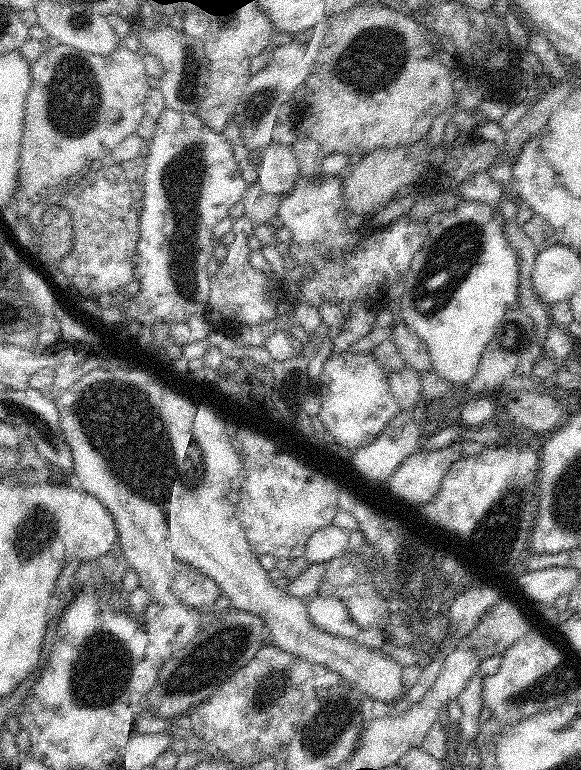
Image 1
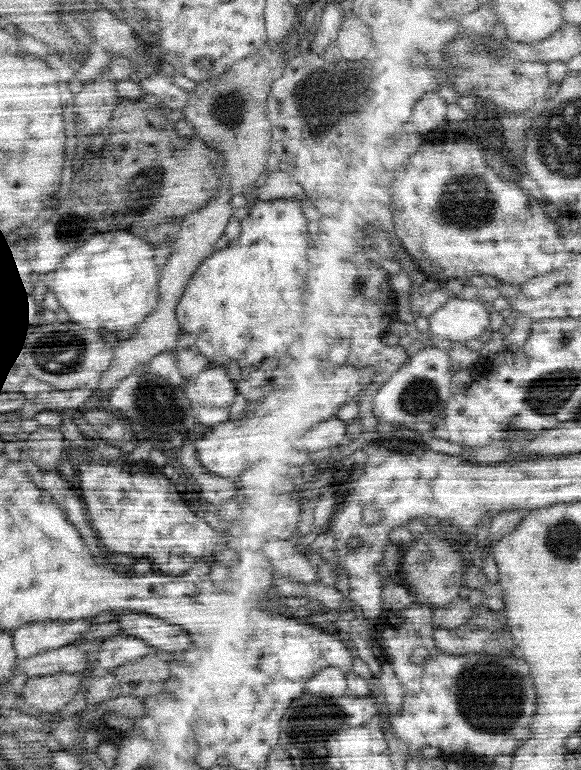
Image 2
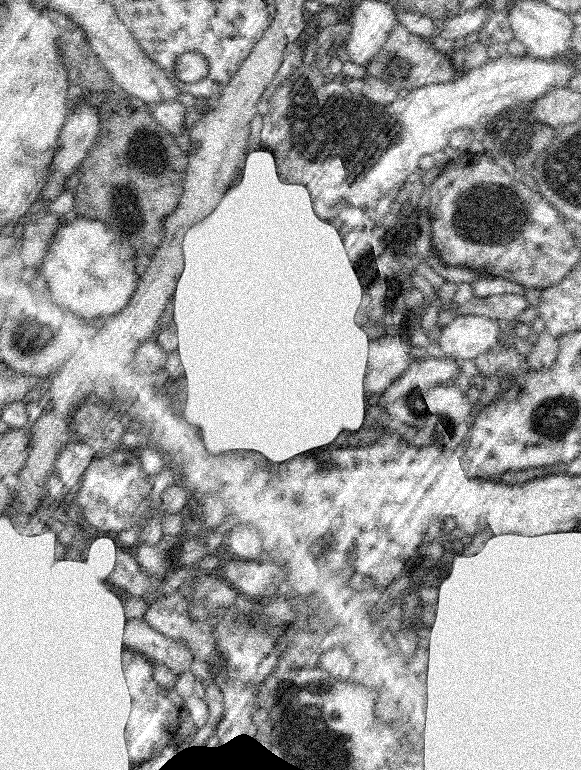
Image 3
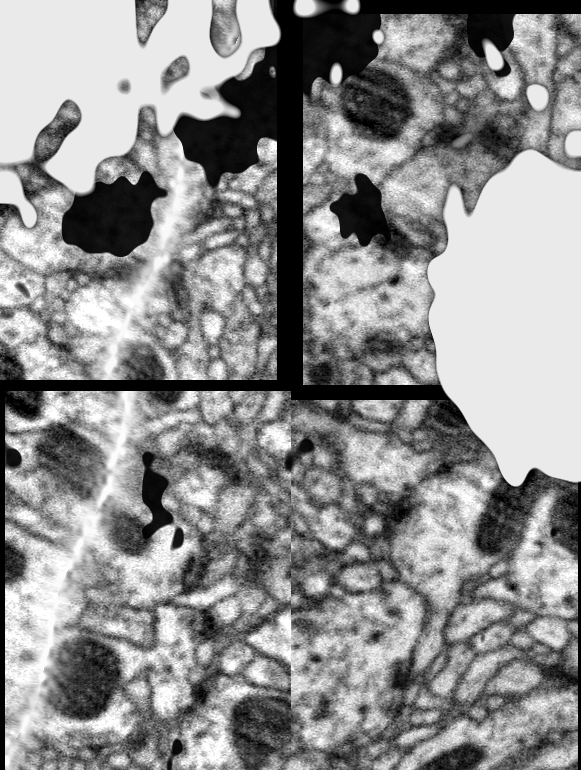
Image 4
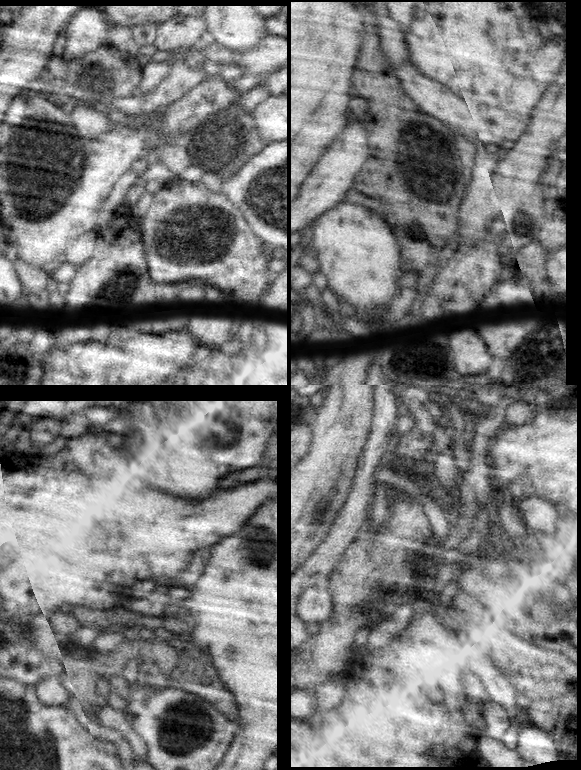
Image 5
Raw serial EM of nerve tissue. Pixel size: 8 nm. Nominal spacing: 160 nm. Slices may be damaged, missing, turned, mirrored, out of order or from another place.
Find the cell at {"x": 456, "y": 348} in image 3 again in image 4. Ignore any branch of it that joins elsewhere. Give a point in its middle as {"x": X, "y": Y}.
{"x": 92, "y": 310}

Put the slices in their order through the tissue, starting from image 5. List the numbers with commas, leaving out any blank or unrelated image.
5, 3, 2, 4, 1

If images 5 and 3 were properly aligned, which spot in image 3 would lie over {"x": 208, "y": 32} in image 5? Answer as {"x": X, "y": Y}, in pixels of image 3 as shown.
{"x": 504, "y": 19}

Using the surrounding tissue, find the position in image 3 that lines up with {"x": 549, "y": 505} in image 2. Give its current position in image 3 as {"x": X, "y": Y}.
{"x": 565, "y": 526}

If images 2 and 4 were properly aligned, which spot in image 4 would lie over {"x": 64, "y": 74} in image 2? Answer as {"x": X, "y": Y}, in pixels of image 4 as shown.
{"x": 540, "y": 70}

